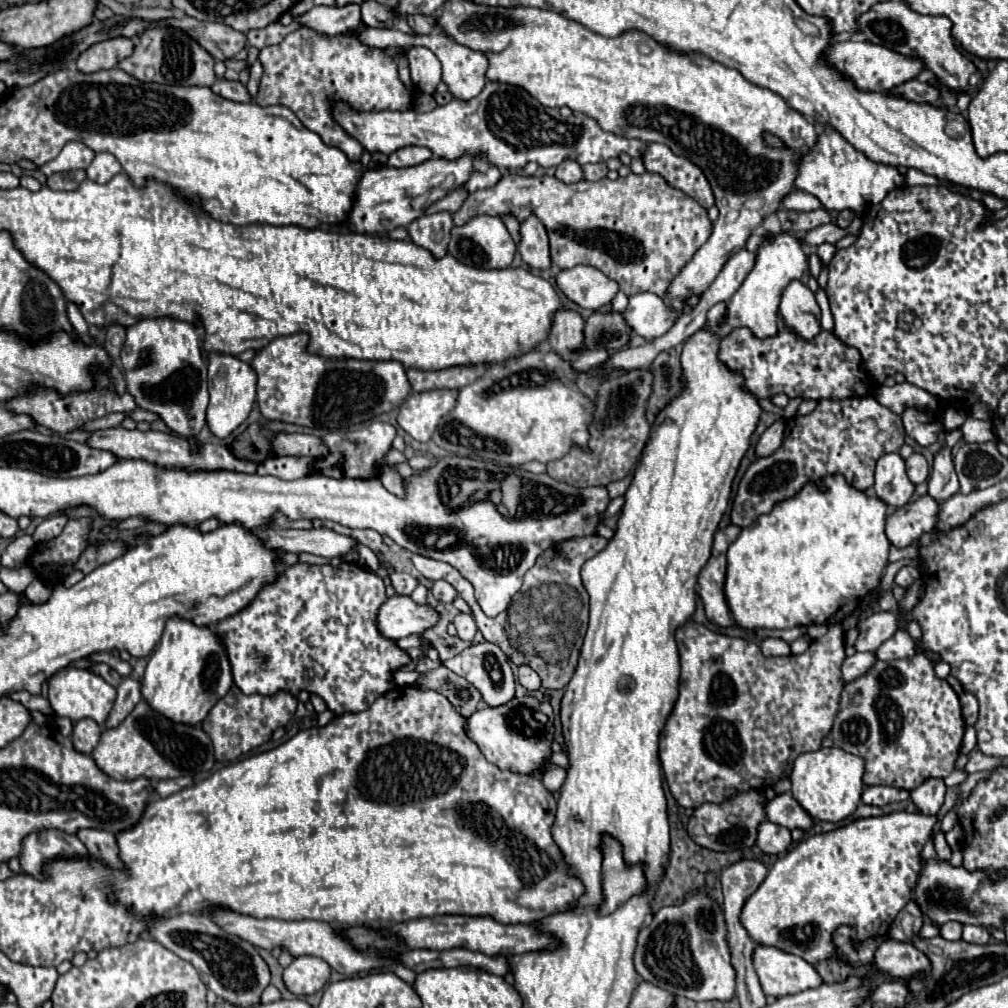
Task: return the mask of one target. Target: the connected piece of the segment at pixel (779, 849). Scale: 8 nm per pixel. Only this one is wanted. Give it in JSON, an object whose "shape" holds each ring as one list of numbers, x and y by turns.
{"shape":[[769,820,757,828,757,846,765,854,783,854,791,844,791,832]]}

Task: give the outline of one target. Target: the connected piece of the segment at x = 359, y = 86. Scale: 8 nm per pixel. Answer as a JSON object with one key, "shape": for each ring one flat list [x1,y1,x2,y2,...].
{"shape":[[361,22,355,30,351,30,347,34,327,36,327,34,317,34,313,28,303,26,303,28,287,34,281,44,263,48,259,54,259,60,263,64,263,76,259,80,259,92,255,98,259,102,259,106,281,104,281,106,291,108,309,130,319,134,325,144,337,146,339,150,343,150,341,126,331,116,331,104,335,100,339,100,339,98,347,100,351,106,355,106,359,110,405,110,405,108,411,108,413,94,409,94,407,86,399,80,395,58,387,50,371,48,371,46,365,46,363,42,359,42,359,38,355,34,361,32,363,28,365,28,365,24]]}

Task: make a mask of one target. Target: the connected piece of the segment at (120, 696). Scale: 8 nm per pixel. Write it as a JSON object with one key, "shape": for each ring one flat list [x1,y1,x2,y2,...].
{"shape":[[123,678,123,682,117,686,117,698,109,712,109,728,119,726,127,714,135,708,135,704,141,700,141,684,131,678]]}

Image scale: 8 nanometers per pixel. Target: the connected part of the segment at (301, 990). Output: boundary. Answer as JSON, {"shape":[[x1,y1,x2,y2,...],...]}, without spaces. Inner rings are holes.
{"shape":[[297,956,285,968,285,986,297,996,309,996,319,992,331,976,331,966,315,956]]}

